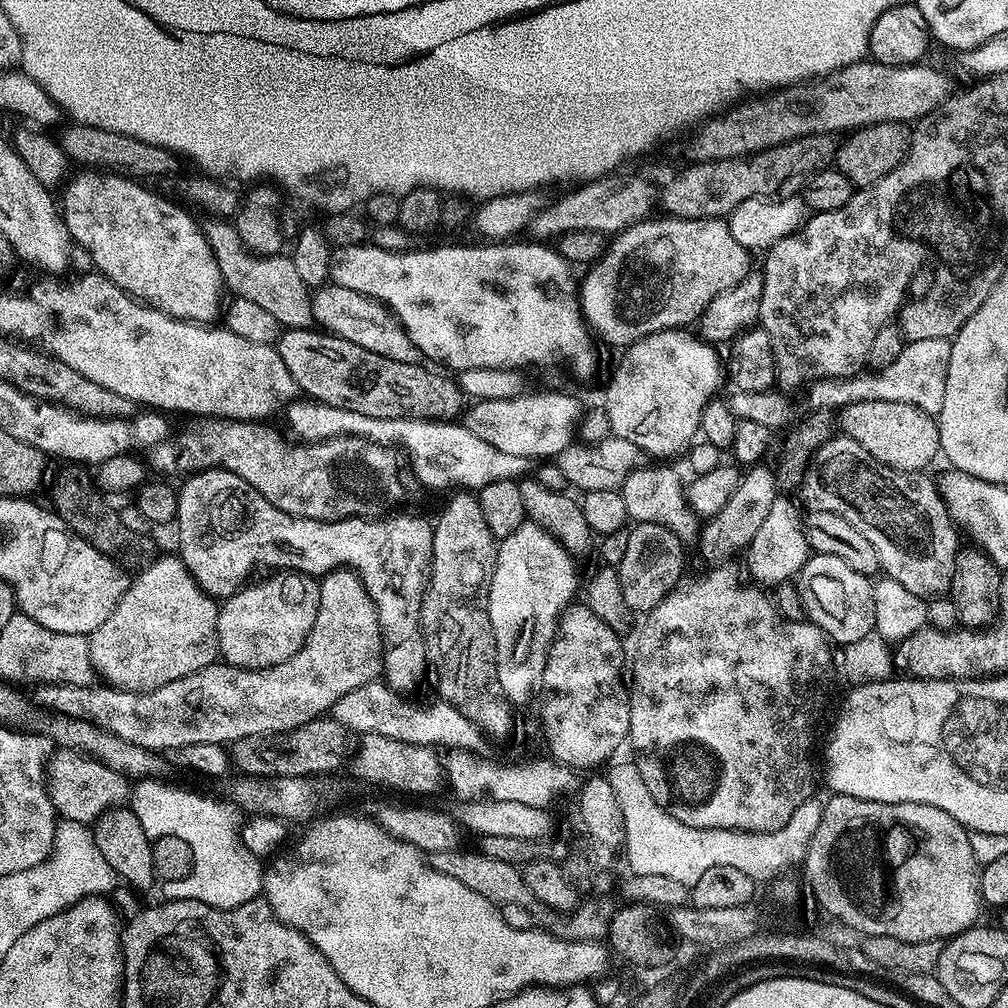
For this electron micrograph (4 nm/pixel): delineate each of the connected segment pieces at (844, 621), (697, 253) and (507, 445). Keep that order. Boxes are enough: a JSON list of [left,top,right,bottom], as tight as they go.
[[798,552,876,646],[578,215,753,350],[462,392,580,462]]

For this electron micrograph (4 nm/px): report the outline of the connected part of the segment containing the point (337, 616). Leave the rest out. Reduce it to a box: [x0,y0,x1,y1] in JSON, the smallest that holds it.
[34,568,382,754]

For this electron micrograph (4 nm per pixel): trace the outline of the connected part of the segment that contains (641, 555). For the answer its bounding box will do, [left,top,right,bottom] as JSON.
[618,524,685,614]

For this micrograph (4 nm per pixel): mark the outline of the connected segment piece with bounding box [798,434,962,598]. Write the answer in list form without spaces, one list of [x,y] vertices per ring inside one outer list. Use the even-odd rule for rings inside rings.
[[[836,434],[813,454],[798,485],[798,493],[800,492],[799,499],[808,512],[831,512],[850,522],[850,526],[854,526],[858,534],[863,534],[866,542],[874,546],[880,572],[887,579],[906,586],[910,594],[931,598],[939,592],[947,593],[951,589],[952,579],[956,574],[956,558],[962,551],[962,543],[956,537],[957,525],[943,497],[936,494],[933,500],[928,500],[931,488],[933,490],[934,480],[928,474],[894,470],[878,462],[878,458],[858,446],[858,442],[843,434]]]

